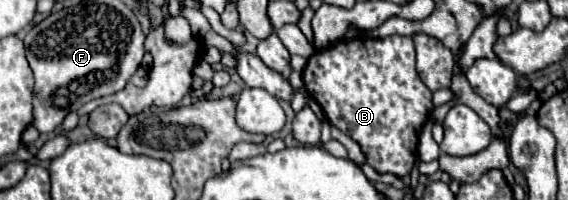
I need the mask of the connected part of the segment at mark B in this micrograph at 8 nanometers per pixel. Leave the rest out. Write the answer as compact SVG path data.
M387 36L387 38L355 38L339 40L325 50L317 50L303 70L303 82L307 92L321 104L327 120L351 136L361 148L367 162L379 174L395 174L399 178L409 176L417 162L417 140L425 120L433 110L433 92L421 82L415 70L413 38L409 36Z

